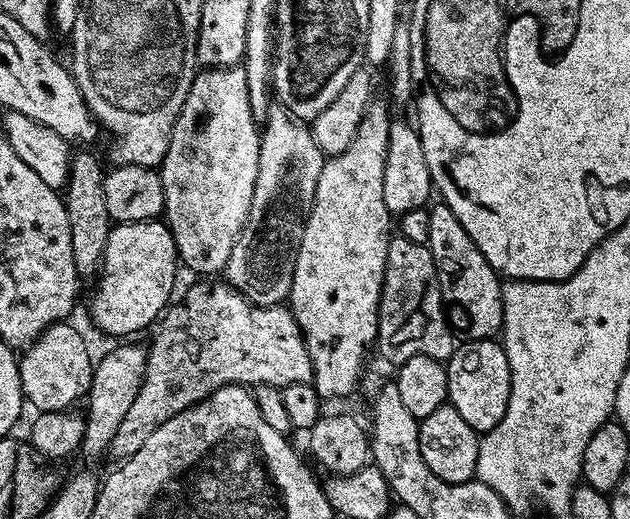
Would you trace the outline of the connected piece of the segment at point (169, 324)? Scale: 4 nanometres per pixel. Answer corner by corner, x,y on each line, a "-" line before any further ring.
225,282
194,284
187,290
186,297
176,304
167,307
164,315
157,321
158,333
154,336
154,345
149,345
146,354
146,379
140,386
140,394
136,394
136,402
132,402
128,414
124,414
124,422
120,422
120,430
116,430
116,438
112,438
110,443
109,455
118,456
119,461
136,454
136,450
140,450
140,446
144,446
144,442
148,442
156,429
168,422
168,418
206,400
225,384
267,384
284,389
290,384
308,384
314,379
314,367
302,331
289,307
273,304
262,308
251,300
245,300
235,288

